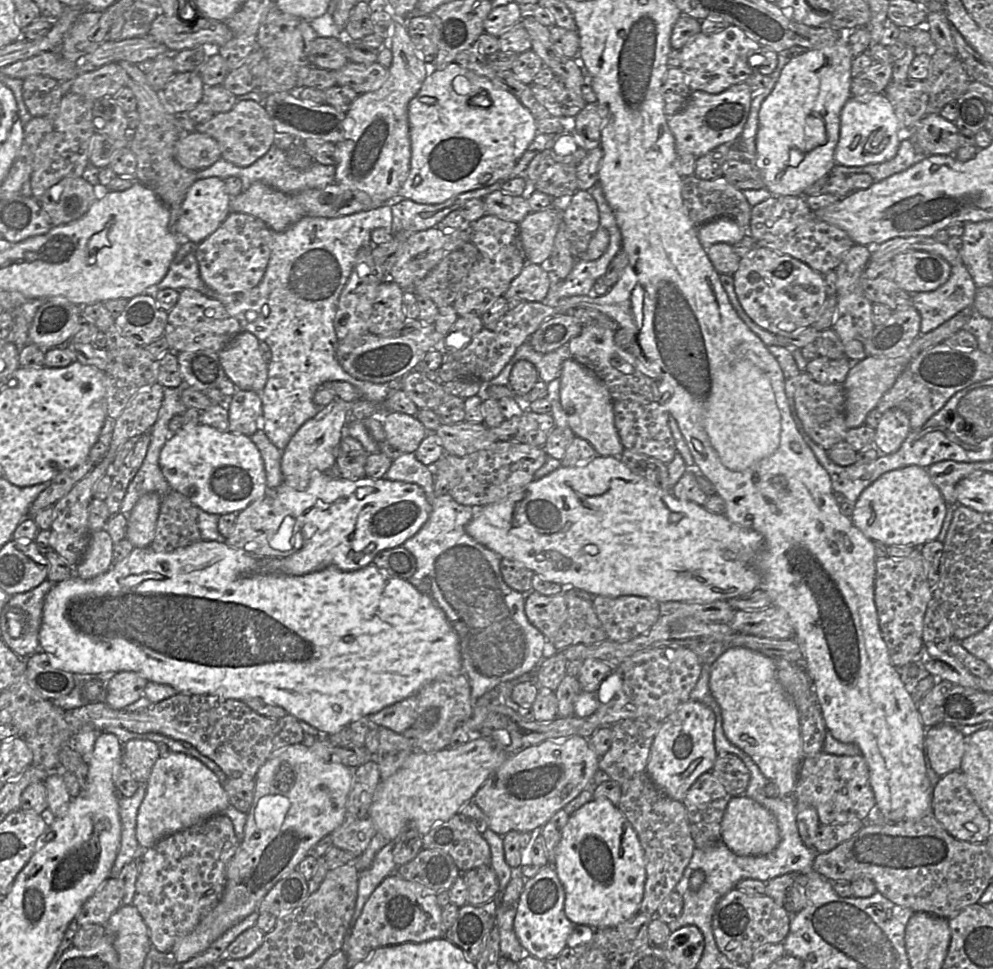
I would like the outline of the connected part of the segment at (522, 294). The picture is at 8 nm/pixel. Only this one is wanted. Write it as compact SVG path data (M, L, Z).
M527 262L522 271L515 277L503 297L506 300L542 302L554 279L540 264Z

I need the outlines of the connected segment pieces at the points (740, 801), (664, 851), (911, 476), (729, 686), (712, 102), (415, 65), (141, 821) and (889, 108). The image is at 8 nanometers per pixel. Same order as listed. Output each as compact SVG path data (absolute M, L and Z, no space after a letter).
M738 795L732 797L721 821L721 840L736 855L760 856L773 851L780 842L780 833L774 815L753 799Z
M646 772L621 784L618 809L634 828L646 861L646 882L639 913L656 916L664 900L673 892L688 866L695 848L688 814L682 802L674 800L656 787Z
M910 465L887 472L869 485L854 505L853 524L871 541L885 546L921 547L935 540L942 528L948 505L927 469Z
M730 648L710 666L709 689L720 707L727 739L752 758L767 781L777 786L778 796L787 796L794 792L804 755L798 709L777 679L775 660L748 648Z
M744 82L734 84L718 94L691 91L684 108L667 118L675 139L677 155L691 153L698 158L721 144L738 142L750 111L752 98L753 92Z
M394 16L393 60L388 69L388 79L378 90L358 95L343 121L344 137L336 143L335 183L384 201L399 193L409 174L411 141L408 106L427 77L425 58L415 49L405 27L405 19Z
M171 751L169 755L158 758L146 783L146 794L137 817L138 843L143 848L151 848L166 836L194 826L209 816L224 813L229 805L225 789L218 777L207 766L192 756Z
M884 93L850 97L840 114L840 135L834 152L836 163L858 167L891 160L899 149L900 129L894 108Z

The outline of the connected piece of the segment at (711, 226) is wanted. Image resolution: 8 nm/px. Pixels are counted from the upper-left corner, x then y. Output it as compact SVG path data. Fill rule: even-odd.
M719 217L699 226L697 233L701 244L707 249L715 243L734 245L748 234L748 231L732 218Z

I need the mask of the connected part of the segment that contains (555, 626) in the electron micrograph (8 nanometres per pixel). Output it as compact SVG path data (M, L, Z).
M533 590L524 604L529 622L551 642L567 619L567 604L561 593L546 596Z

